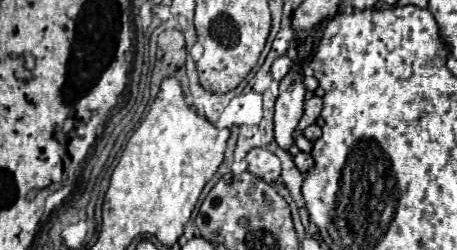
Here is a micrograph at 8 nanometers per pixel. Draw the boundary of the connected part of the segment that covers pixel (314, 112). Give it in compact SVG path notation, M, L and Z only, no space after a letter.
M312 97L312 99L308 99L306 101L306 105L304 105L304 115L302 115L302 119L300 119L300 123L298 123L298 129L300 131L304 131L308 125L312 125L318 117L320 117L320 111L322 111L322 99L320 97Z

